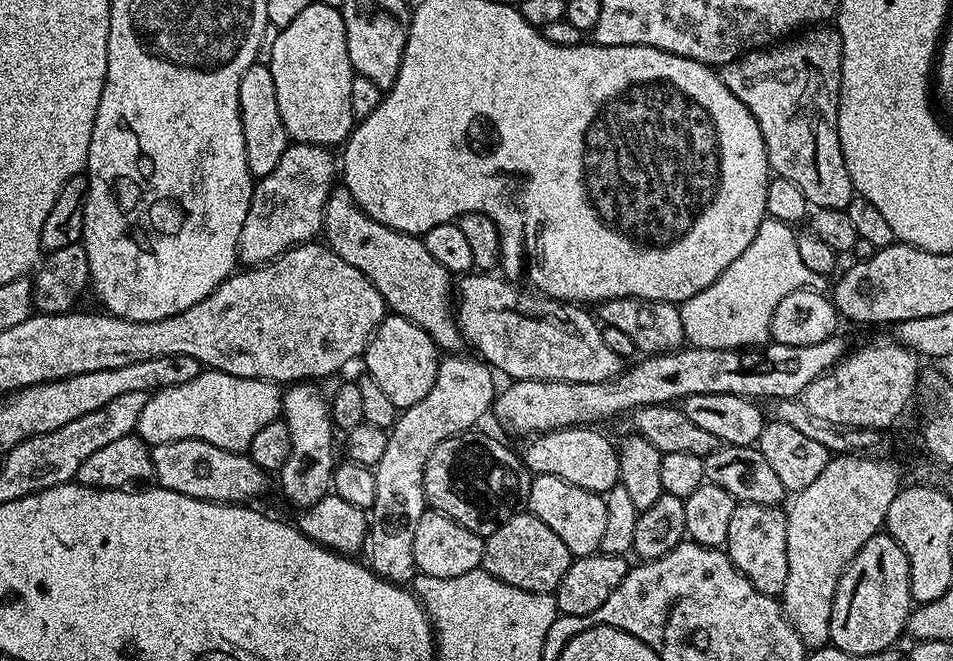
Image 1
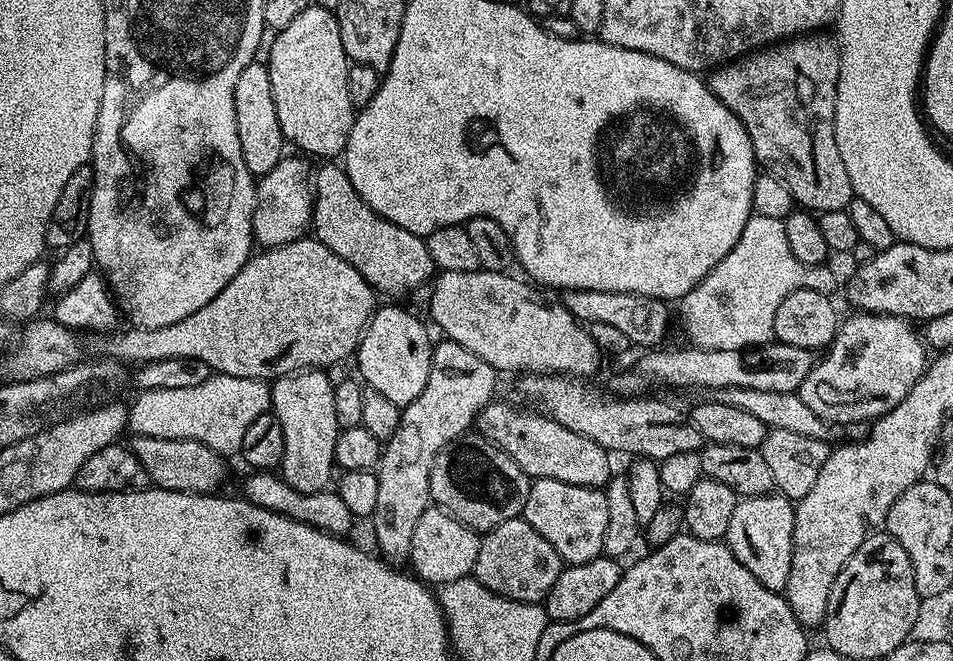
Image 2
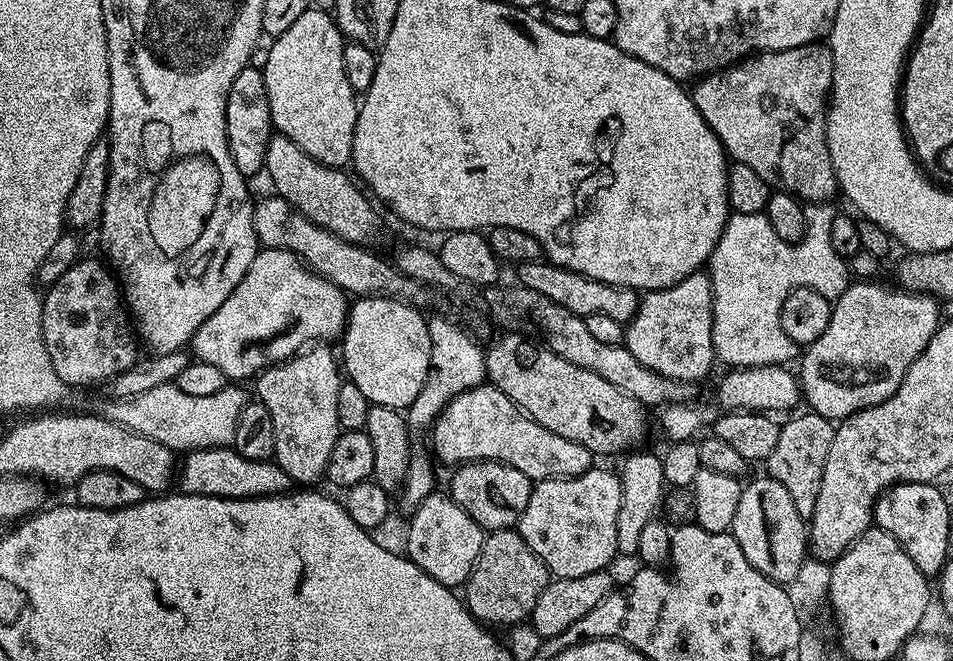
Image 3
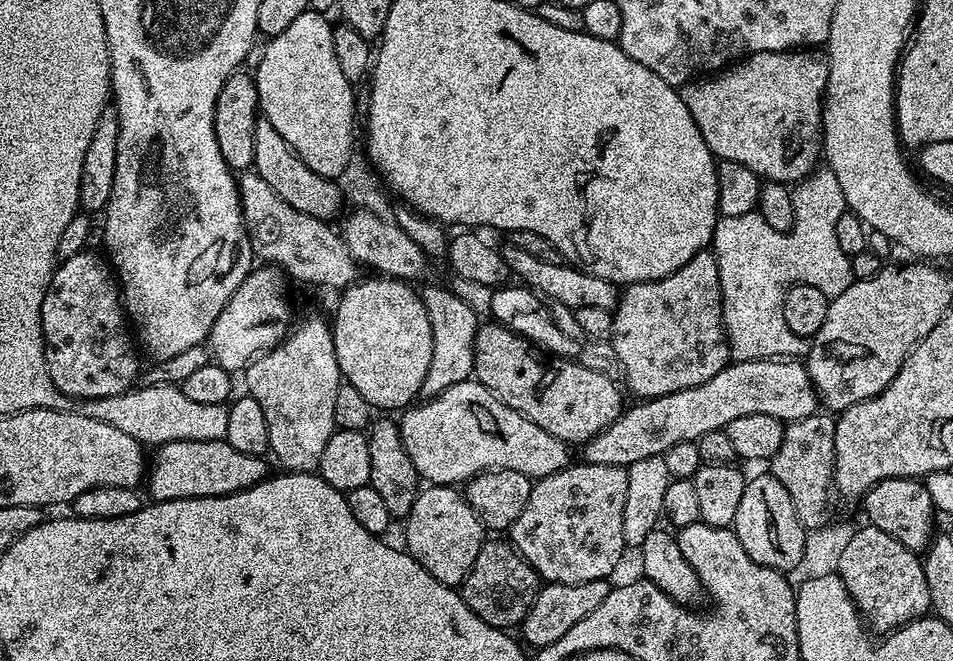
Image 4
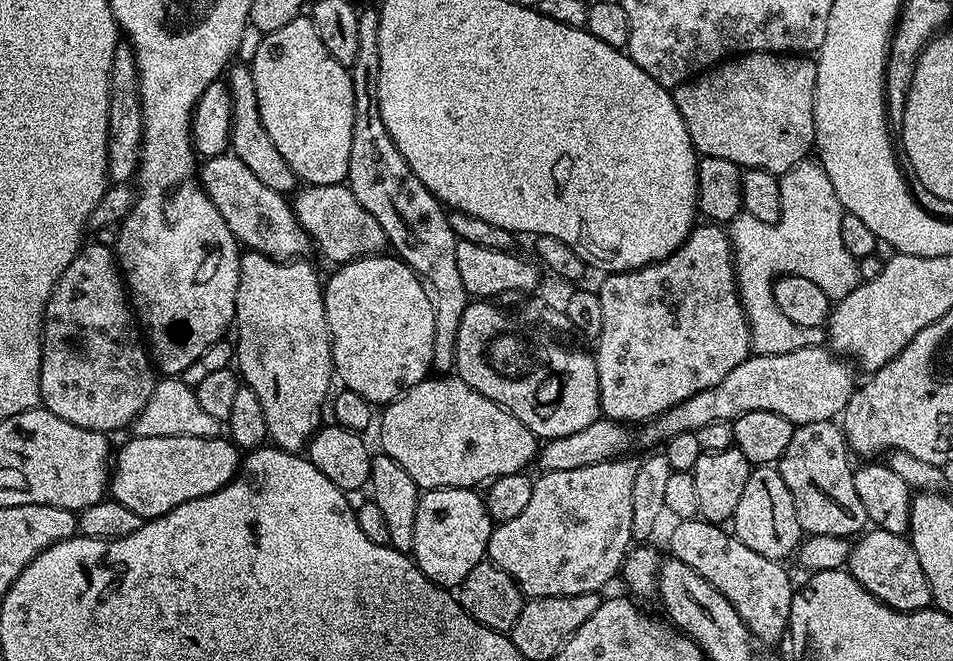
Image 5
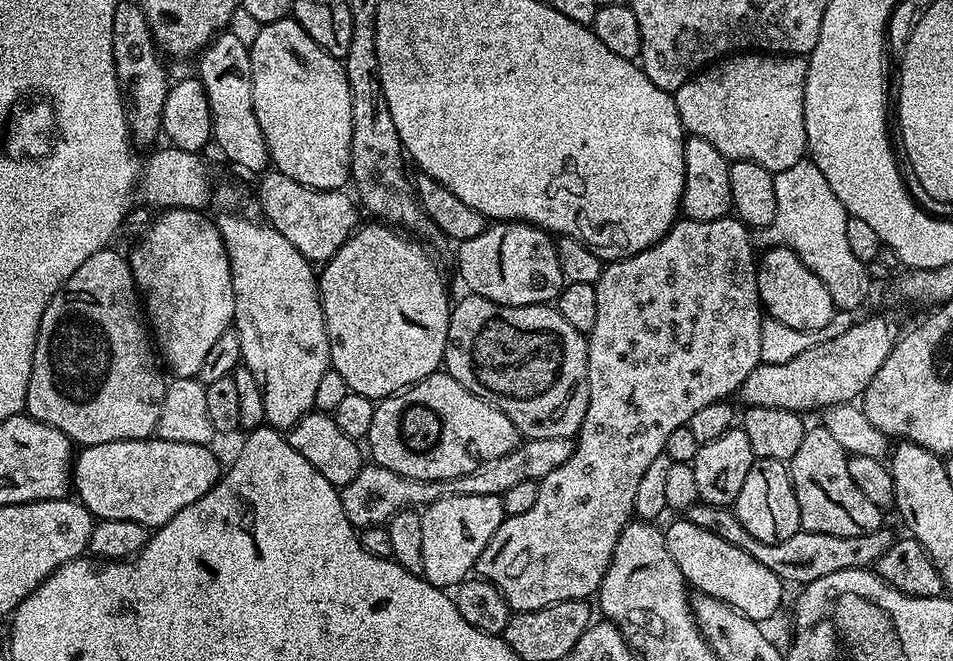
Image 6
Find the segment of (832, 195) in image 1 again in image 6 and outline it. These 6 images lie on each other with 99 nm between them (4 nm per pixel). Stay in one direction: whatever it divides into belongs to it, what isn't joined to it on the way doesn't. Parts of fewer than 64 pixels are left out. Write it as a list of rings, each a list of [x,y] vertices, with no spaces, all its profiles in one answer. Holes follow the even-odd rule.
[[[745,50],[729,54],[691,76],[681,88],[676,89],[674,99],[678,118],[688,136],[706,138],[718,154],[728,161],[749,160],[758,162],[770,173],[778,173],[805,159],[808,139],[804,129],[804,91],[808,77],[808,62],[802,56],[765,54]]]

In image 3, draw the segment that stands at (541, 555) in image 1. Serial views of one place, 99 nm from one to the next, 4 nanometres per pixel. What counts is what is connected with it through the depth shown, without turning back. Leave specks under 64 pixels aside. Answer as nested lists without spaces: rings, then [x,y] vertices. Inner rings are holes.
[[[519,531],[488,532],[476,565],[466,581],[466,606],[479,621],[498,620],[512,626],[531,617],[538,594],[546,590],[549,579],[547,565],[521,538]]]

